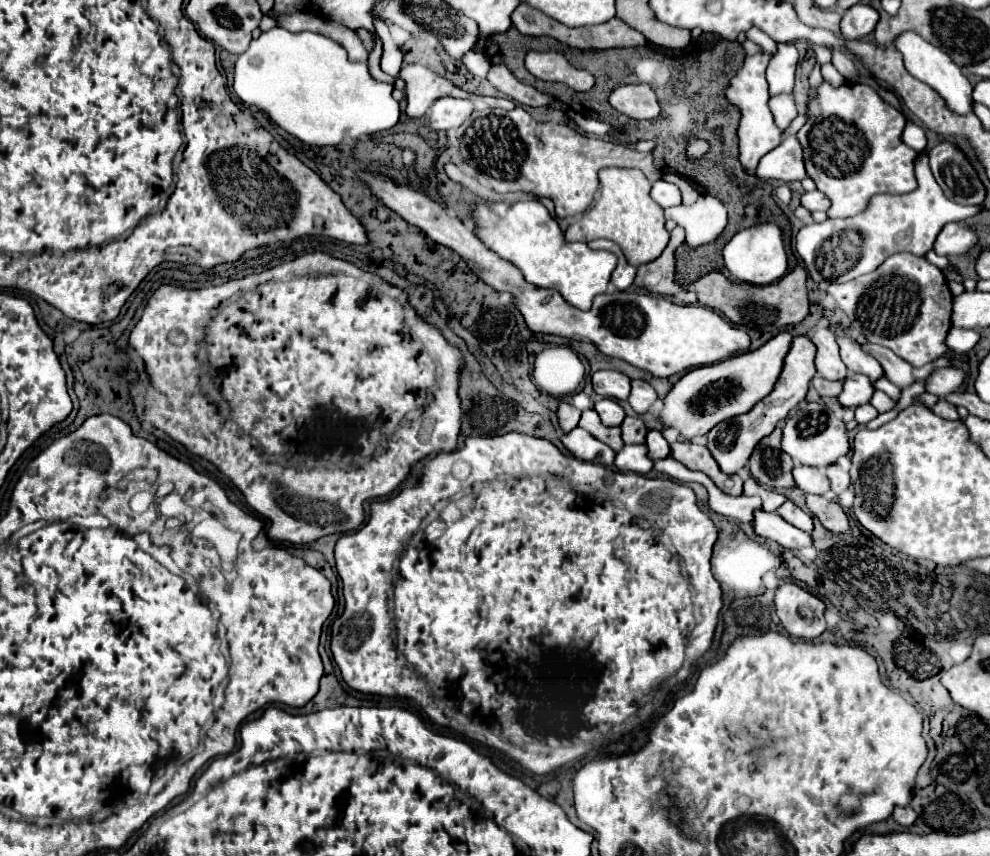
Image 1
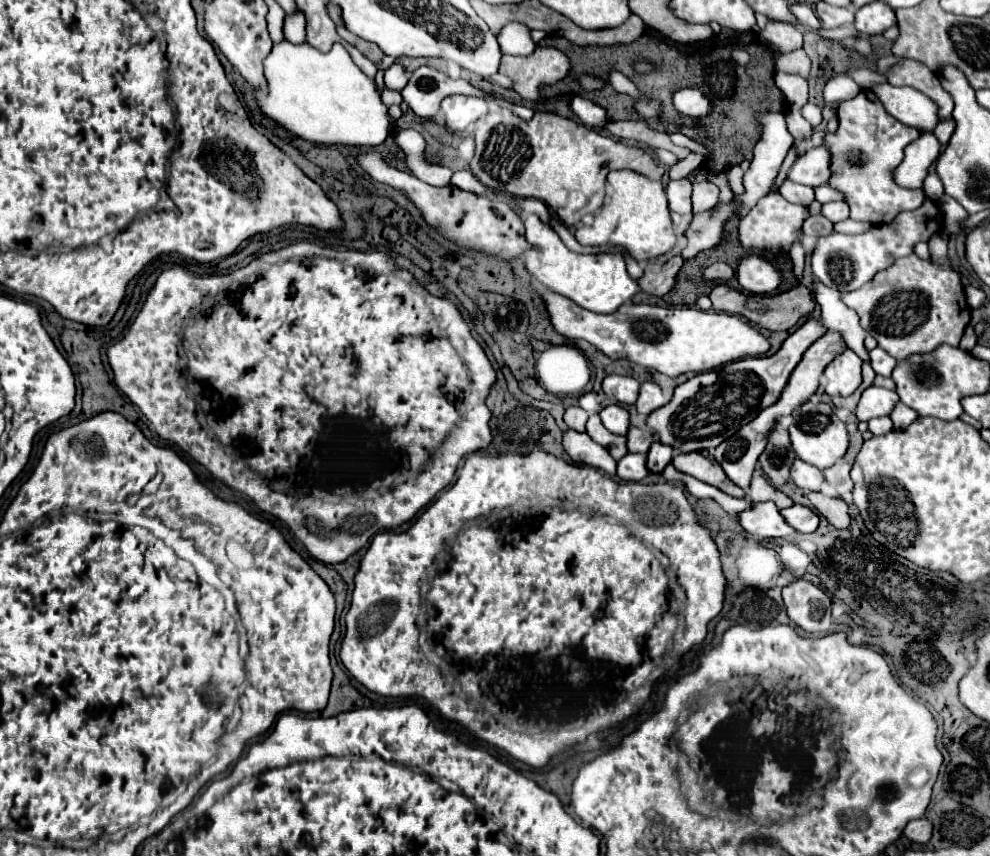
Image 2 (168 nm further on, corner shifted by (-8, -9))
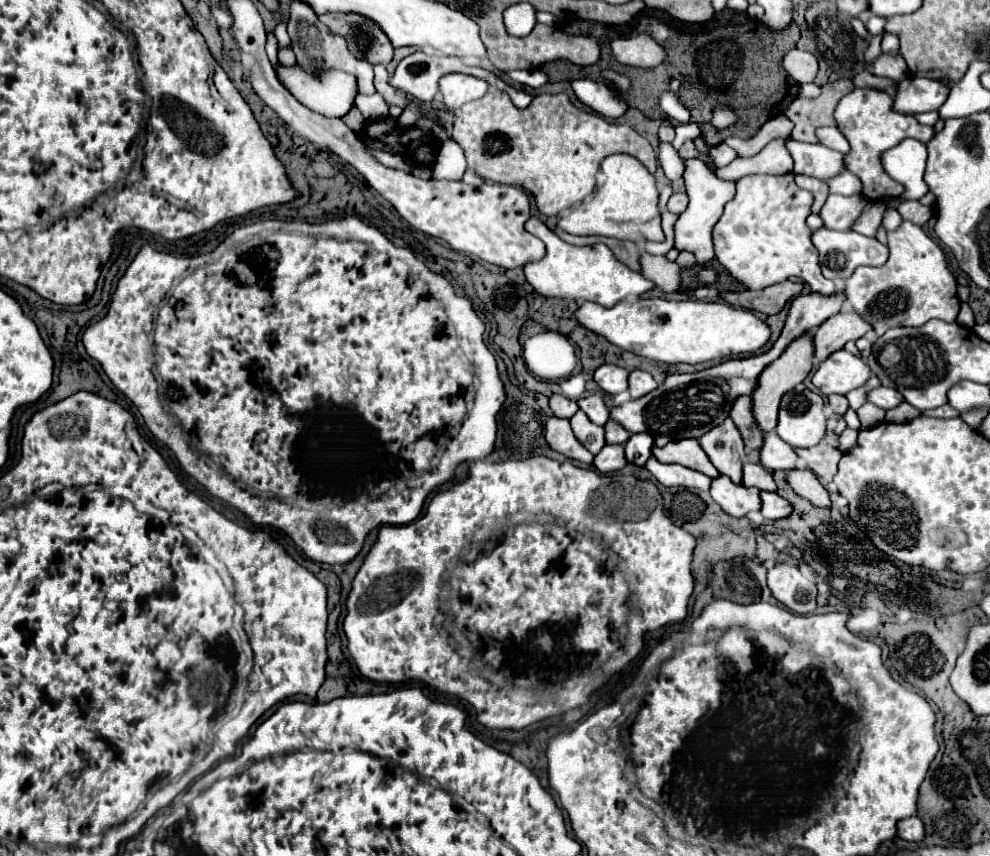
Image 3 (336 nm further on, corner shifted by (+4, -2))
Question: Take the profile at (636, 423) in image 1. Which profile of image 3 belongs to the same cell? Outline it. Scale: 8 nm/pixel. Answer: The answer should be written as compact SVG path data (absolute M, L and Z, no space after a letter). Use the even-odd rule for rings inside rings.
M608 420L606 426L604 426L604 430L606 430L606 442L608 444L626 444L628 438L632 436L624 426L620 426L614 420Z

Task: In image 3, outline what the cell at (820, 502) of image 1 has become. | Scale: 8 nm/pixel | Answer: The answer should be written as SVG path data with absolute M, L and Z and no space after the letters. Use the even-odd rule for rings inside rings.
M794 470L788 474L788 482L794 488L794 492L802 498L806 498L808 502L812 502L818 508L830 508L830 496L826 492L826 488L818 482L816 474L810 470Z

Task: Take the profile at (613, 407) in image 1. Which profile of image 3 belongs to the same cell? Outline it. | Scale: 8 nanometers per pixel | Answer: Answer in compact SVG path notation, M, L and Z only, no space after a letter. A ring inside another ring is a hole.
M592 394L592 396L586 396L586 398L578 400L578 406L598 426L604 426L608 422L608 418L610 418L610 410L606 408L602 396L598 396L598 394Z

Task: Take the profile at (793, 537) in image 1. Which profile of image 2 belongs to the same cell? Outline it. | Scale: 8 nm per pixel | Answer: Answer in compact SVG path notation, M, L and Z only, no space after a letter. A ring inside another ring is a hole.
M772 501L752 503L748 511L740 511L738 519L740 525L756 539L776 539L794 533L794 529L784 521L784 517Z

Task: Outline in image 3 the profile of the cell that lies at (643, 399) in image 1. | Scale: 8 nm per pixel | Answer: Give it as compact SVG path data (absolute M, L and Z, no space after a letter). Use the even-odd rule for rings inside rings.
M642 370L630 372L630 398L632 400L646 396L648 392L656 390L656 386L658 386L656 380L648 372L642 372Z

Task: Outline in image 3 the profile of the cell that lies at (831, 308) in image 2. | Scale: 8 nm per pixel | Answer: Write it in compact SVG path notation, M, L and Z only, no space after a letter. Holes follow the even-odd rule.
M782 174L782 176L744 176L736 182L736 198L730 200L724 208L722 218L718 220L716 228L712 230L714 250L718 262L740 282L744 282L750 290L760 290L766 286L772 286L776 282L788 280L790 276L802 278L812 292L822 296L834 296L838 290L832 280L824 278L820 272L816 248L812 246L810 234L812 230L806 226L806 216L810 214L812 206L812 194L806 190L800 190L794 184L794 174Z

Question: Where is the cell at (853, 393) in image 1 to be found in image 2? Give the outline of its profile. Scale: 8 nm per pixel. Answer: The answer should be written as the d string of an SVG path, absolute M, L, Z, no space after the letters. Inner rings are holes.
M868 387L868 389L864 389L864 393L860 397L856 417L860 421L870 421L874 417L890 415L898 401L900 401L900 397L896 395L896 391L882 389L882 387Z

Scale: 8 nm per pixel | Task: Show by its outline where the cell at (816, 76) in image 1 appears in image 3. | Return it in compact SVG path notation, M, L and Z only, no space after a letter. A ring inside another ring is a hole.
M821 127L816 131L820 143L842 154L848 153L850 145L841 132L835 127Z

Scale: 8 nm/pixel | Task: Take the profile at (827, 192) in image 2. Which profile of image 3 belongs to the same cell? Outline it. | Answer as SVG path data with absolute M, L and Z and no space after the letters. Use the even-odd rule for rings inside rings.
M846 170L840 172L840 176L834 176L834 178L826 180L826 184L828 184L828 188L830 188L832 194L852 196L852 194L860 194L860 190L862 190L860 180L858 180L854 174L846 172Z

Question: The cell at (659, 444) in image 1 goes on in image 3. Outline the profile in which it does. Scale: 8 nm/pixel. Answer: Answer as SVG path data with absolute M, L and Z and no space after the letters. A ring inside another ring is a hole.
M632 434L630 440L626 442L626 460L636 466L644 466L648 462L648 458L652 456L652 448L654 448L652 436Z

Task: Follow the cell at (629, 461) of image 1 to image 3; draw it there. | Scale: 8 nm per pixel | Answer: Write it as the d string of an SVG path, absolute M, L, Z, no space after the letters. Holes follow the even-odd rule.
M604 446L600 454L594 458L594 466L608 474L608 472L618 472L626 466L626 456L624 456L624 446Z

